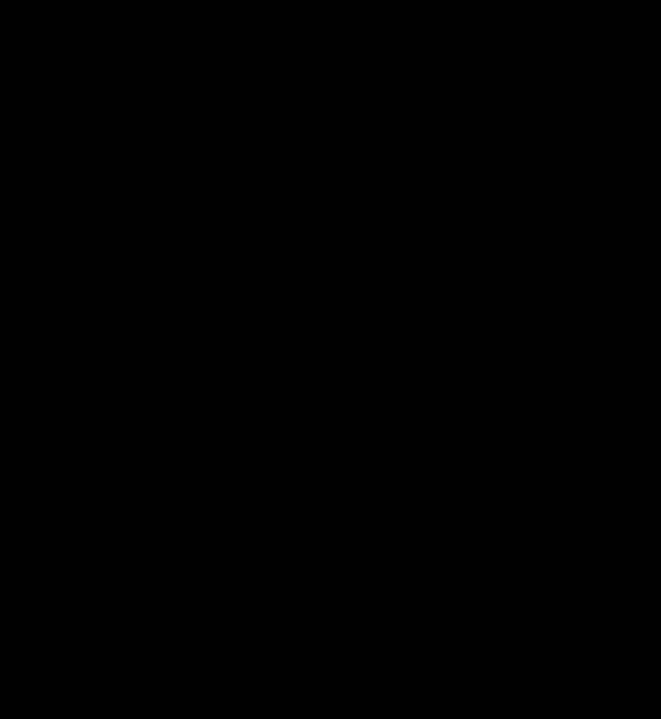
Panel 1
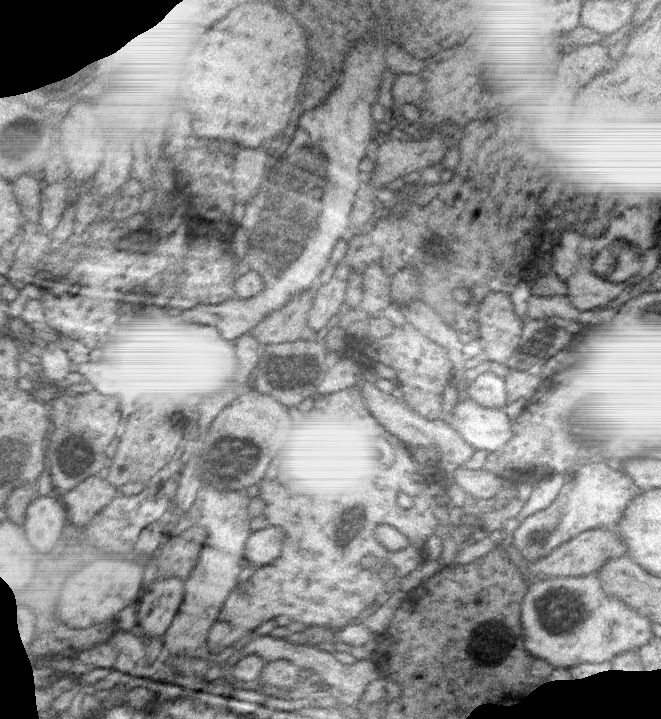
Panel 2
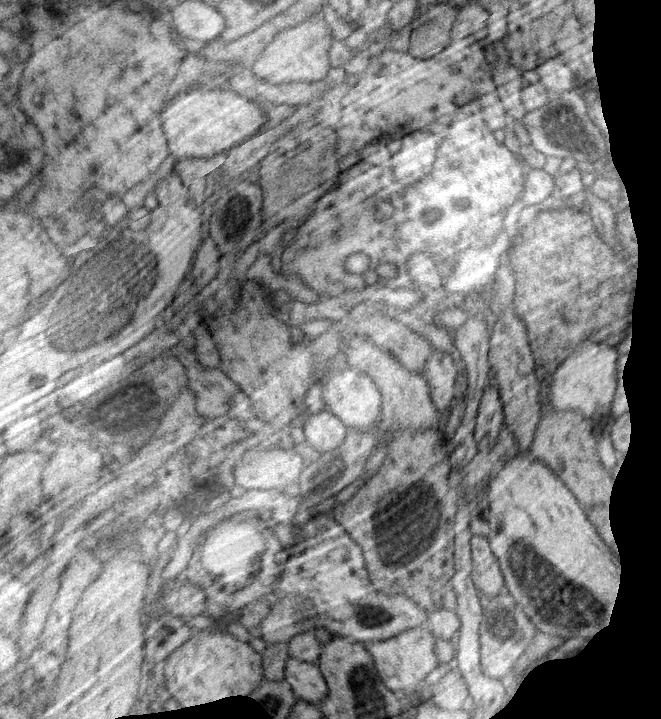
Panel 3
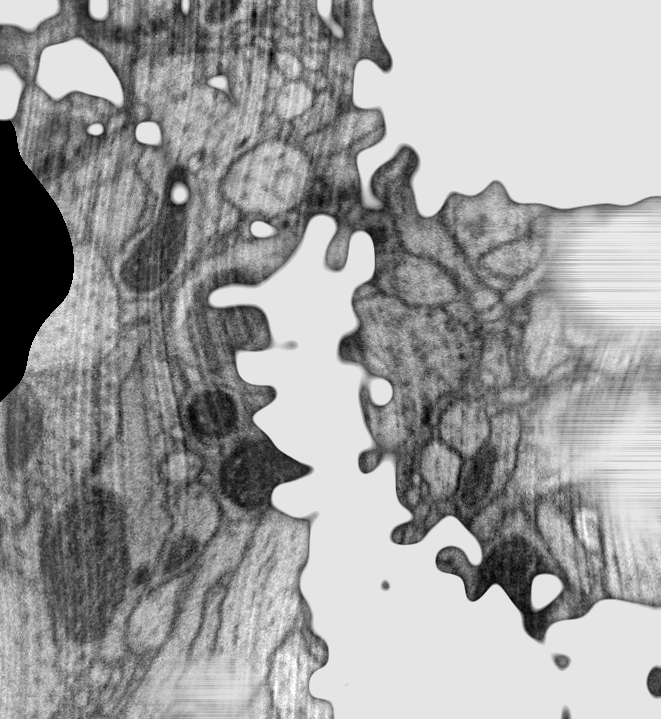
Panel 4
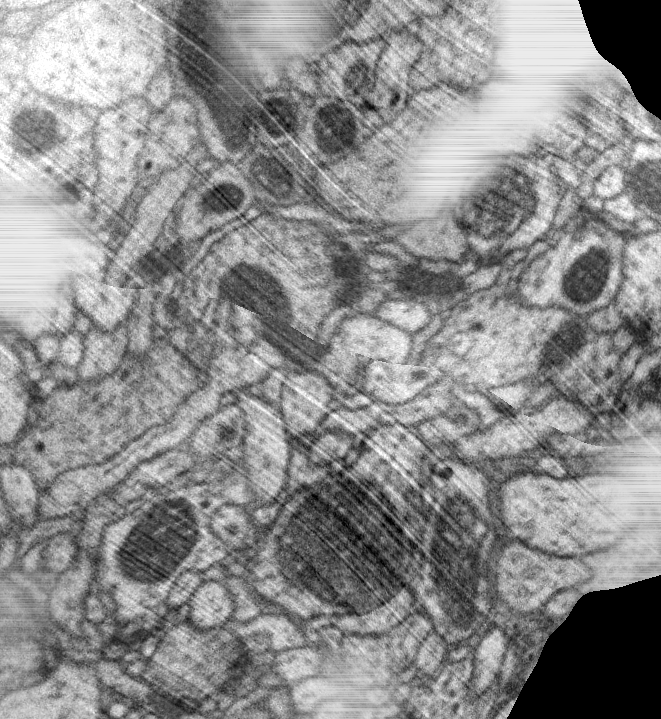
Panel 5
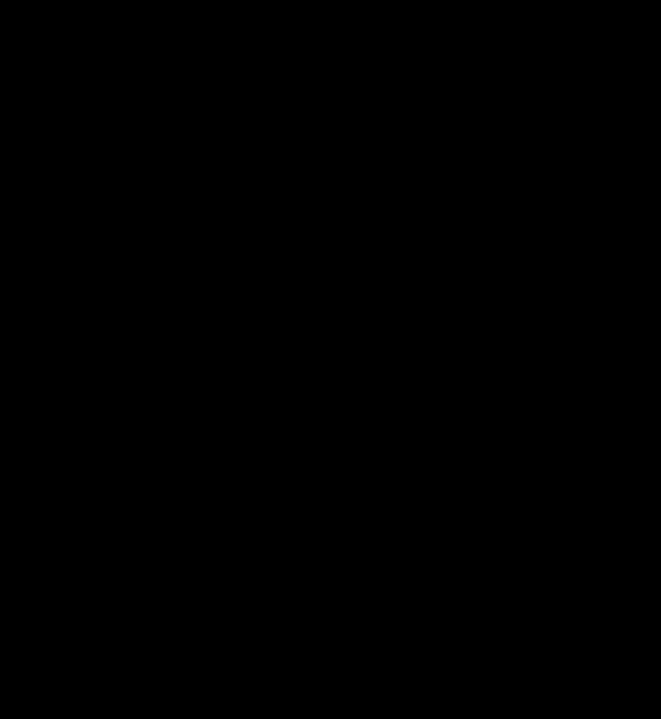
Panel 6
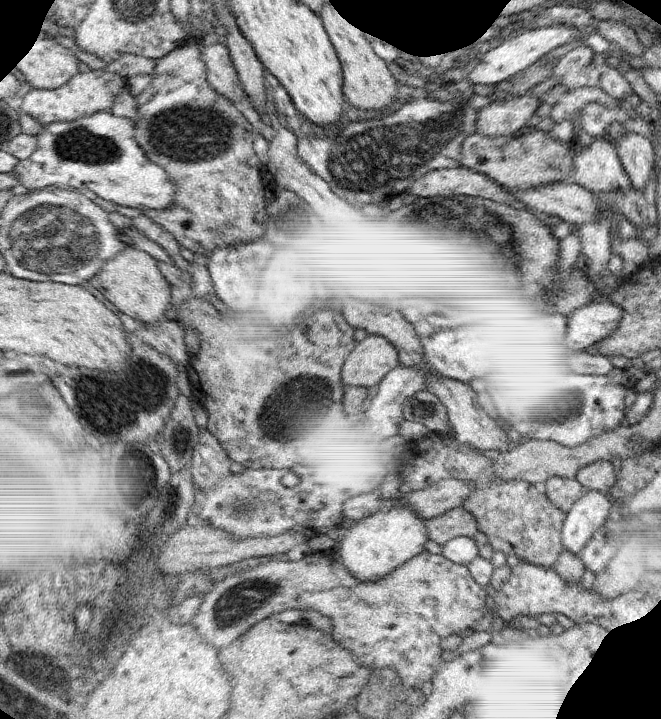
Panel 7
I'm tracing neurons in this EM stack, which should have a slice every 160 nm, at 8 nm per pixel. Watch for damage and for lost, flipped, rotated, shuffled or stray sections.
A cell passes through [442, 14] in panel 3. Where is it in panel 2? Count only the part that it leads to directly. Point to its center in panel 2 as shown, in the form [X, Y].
[178, 554]

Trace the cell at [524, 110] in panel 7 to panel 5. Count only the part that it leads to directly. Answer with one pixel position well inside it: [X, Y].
[431, 652]

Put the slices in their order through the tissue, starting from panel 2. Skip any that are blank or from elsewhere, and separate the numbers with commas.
2, 3, 4, 7, 5

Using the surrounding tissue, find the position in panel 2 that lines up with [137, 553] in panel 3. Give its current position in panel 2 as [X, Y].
[550, 175]

